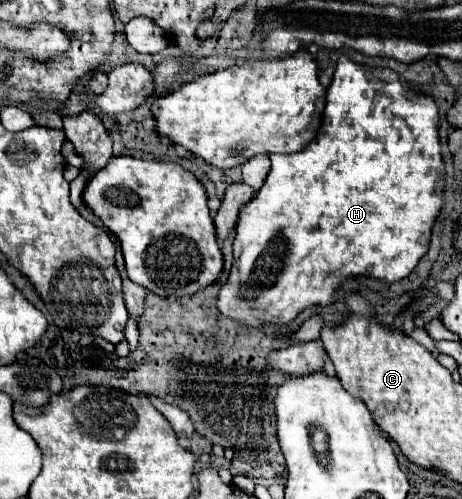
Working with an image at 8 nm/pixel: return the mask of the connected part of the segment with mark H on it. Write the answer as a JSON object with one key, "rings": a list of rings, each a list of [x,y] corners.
{"rings":[[[341,56],[337,62],[337,70],[333,76],[331,86],[327,88],[327,104],[323,112],[323,122],[321,122],[321,132],[309,146],[301,148],[297,154],[273,154],[271,156],[271,170],[261,186],[261,190],[255,194],[253,200],[249,200],[239,214],[237,228],[235,228],[235,242],[233,242],[233,268],[229,274],[229,280],[225,286],[219,290],[217,296],[217,308],[221,308],[221,314],[235,318],[243,326],[249,328],[259,328],[265,324],[291,324],[299,312],[311,306],[329,306],[333,304],[331,292],[339,290],[339,282],[343,278],[355,278],[355,276],[369,276],[375,280],[383,282],[397,282],[401,278],[407,278],[421,256],[429,248],[429,238],[431,238],[431,226],[435,222],[435,216],[441,210],[443,196],[433,196],[435,194],[435,184],[439,176],[445,170],[443,158],[441,158],[441,144],[437,136],[437,122],[439,122],[439,110],[437,104],[431,96],[411,92],[411,98],[405,98],[405,88],[399,82],[399,76],[393,70],[387,68],[363,68],[355,62],[351,62],[347,56]]]}

